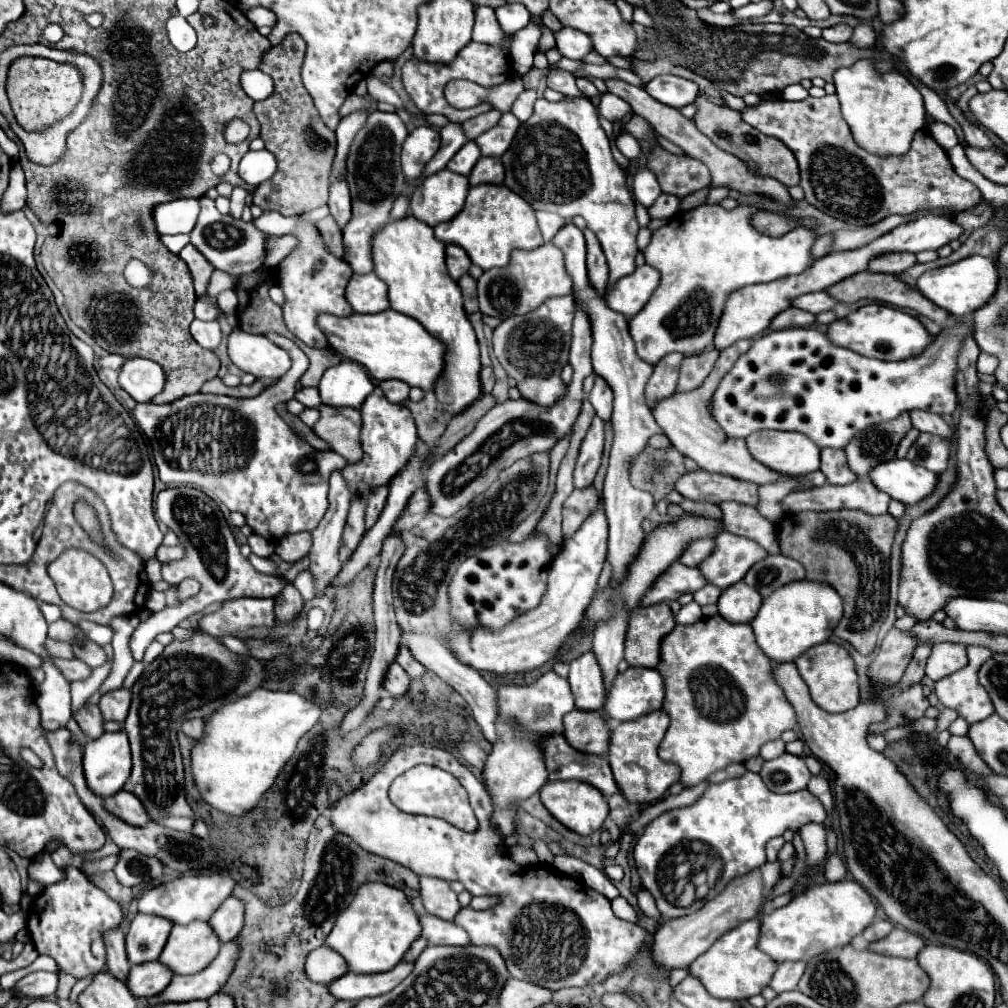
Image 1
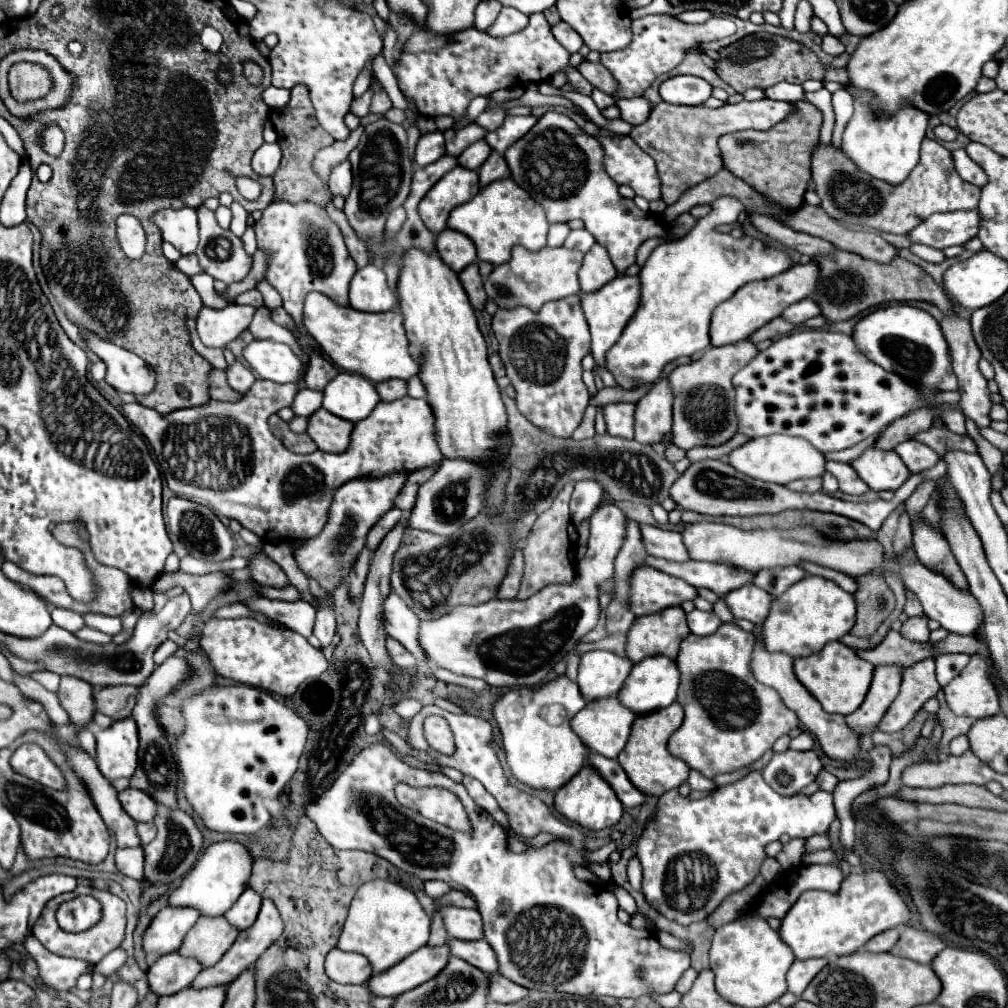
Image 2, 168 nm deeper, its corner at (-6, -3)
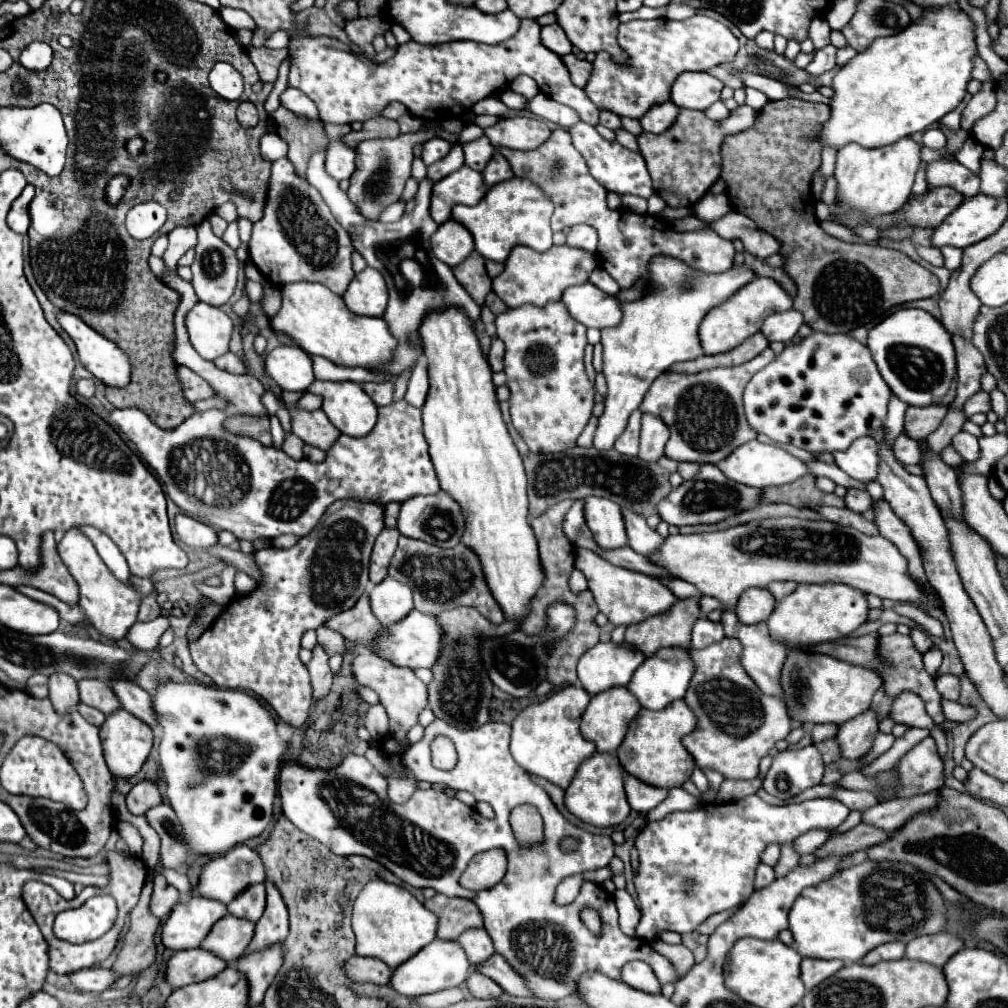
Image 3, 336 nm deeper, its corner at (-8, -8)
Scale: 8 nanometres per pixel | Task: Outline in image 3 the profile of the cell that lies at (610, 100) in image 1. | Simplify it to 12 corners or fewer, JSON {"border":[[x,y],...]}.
{"border":[[673,101],[657,105],[643,119],[643,131],[663,133],[679,115]]}

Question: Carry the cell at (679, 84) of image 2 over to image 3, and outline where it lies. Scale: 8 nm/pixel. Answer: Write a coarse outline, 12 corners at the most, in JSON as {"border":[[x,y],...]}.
{"border":[[711,73],[677,77],[671,101],[705,111],[719,101],[725,85]]}

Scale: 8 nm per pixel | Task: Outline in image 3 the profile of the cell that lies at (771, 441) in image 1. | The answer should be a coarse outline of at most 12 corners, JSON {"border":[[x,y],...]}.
{"border":[[757,439],[717,467],[757,489],[793,483],[809,473],[783,447]]}

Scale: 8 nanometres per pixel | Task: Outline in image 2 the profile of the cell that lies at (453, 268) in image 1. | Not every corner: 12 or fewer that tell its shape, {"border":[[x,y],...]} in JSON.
{"border":[[449,232],[437,236],[441,260],[457,274],[477,262],[467,236]]}

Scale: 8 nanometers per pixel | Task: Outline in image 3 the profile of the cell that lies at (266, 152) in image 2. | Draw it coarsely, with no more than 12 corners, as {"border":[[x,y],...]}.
{"border":[[277,133],[259,141],[261,157],[277,161],[287,155],[287,143]]}

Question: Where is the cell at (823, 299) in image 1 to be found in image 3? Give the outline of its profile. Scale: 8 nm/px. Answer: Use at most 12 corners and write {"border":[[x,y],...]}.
{"border":[[801,313],[769,315],[761,333],[773,341],[787,343],[803,325]]}

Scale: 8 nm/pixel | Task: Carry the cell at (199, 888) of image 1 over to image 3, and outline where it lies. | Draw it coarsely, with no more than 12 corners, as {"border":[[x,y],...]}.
{"border":[[237,845],[201,871],[197,893],[225,905],[265,881],[257,851]]}

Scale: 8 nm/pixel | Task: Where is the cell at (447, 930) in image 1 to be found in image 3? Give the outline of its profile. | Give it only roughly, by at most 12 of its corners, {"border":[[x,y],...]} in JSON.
{"border":[[499,953],[479,971],[515,997],[535,997]]}

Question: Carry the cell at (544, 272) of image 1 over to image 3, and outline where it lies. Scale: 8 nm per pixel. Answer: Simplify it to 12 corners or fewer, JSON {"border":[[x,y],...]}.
{"border":[[569,245],[511,249],[493,291],[543,307],[587,283],[597,255]]}

